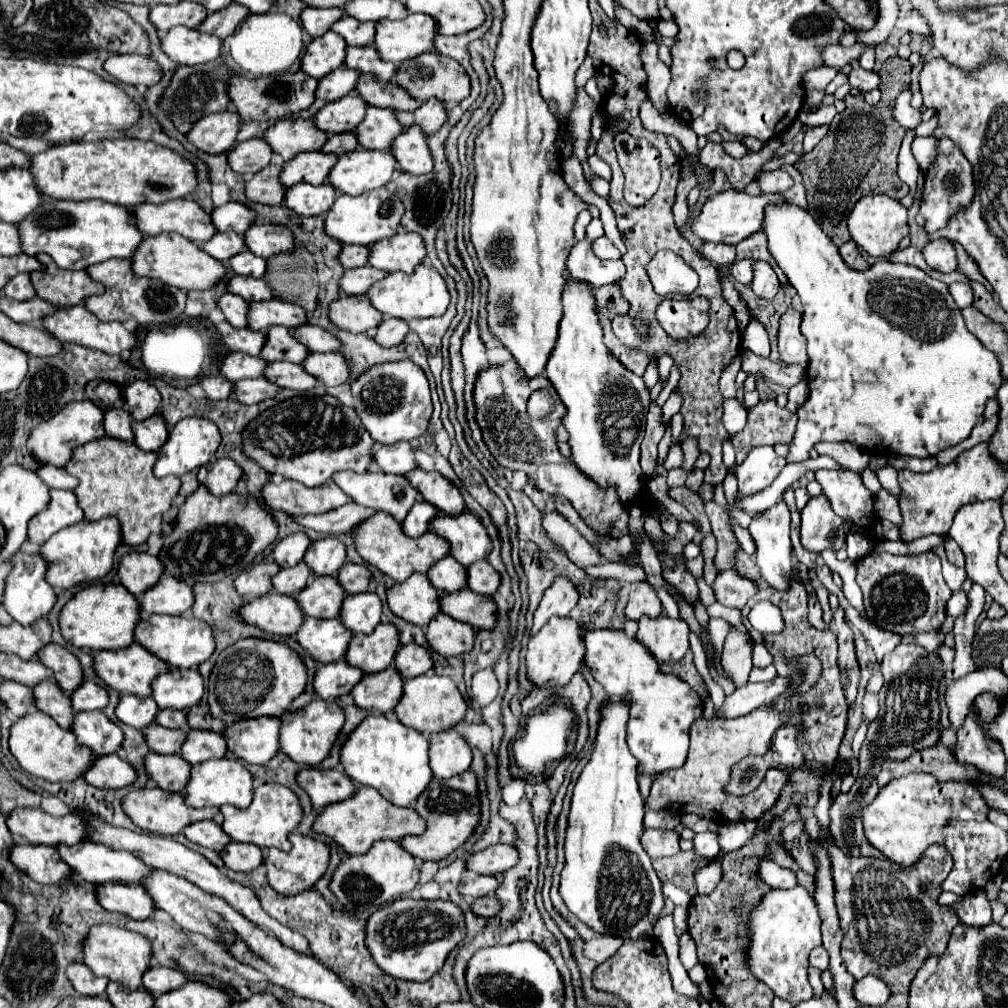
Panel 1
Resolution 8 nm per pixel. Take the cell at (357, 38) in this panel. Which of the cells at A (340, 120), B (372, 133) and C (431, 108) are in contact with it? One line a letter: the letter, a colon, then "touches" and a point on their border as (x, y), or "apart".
A: apart
B: apart
C: apart

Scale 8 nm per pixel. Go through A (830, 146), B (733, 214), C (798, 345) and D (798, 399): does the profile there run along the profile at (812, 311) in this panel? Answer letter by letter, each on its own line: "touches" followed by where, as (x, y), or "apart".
A: touches (821, 228)
B: touches (766, 209)
C: touches (805, 339)
D: touches (807, 396)

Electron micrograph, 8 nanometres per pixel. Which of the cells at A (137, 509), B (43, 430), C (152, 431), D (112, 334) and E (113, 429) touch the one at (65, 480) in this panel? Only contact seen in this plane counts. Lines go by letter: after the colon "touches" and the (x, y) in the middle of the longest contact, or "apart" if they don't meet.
A: touches (74, 476)
B: touches (53, 465)
C: apart
D: apart
E: apart

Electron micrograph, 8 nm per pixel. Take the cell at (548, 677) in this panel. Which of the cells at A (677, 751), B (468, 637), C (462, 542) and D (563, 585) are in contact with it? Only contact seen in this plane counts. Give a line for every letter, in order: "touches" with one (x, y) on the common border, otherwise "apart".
A: touches (584, 647)
B: apart
C: apart
D: touches (550, 619)

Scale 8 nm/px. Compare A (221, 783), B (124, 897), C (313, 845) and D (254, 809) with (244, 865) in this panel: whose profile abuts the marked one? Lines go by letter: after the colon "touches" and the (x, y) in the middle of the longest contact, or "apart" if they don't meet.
A: apart
B: apart
C: touches (262, 857)
D: touches (249, 843)

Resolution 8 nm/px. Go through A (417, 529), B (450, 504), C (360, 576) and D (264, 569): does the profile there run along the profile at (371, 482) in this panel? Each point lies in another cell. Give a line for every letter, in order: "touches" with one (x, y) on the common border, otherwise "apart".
A: touches (410, 509)
B: touches (413, 487)
C: apart
D: apart

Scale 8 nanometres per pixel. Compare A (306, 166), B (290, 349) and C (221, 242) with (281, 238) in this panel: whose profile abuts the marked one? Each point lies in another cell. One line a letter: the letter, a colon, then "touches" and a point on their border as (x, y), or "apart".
A: apart
B: apart
C: touches (244, 242)

